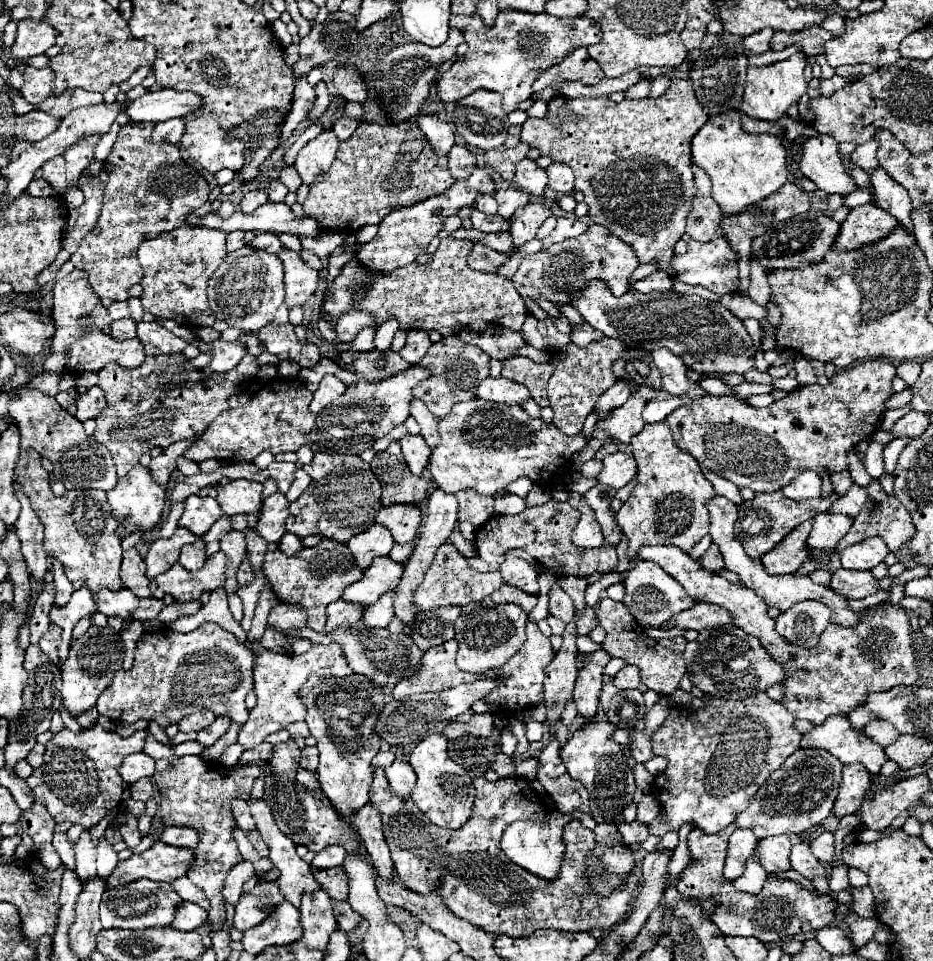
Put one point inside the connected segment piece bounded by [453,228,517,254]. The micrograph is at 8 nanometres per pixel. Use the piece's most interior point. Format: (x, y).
(502, 243)

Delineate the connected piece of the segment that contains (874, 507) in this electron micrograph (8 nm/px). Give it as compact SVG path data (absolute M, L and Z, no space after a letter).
M871 480L869 486L867 486L867 490L869 490L869 500L867 500L865 506L861 508L861 514L855 518L855 522L853 522L851 530L847 532L847 536L837 544L837 550L839 550L839 552L845 550L845 548L851 546L851 544L857 544L857 542L863 542L865 538L871 538L871 536L883 538L885 544L889 546L889 550L895 552L895 550L899 550L899 548L903 546L903 542L907 542L907 540L913 536L915 526L913 526L911 516L909 516L909 512L905 510L905 506L903 506L897 498L887 496L887 494L883 492L879 480Z

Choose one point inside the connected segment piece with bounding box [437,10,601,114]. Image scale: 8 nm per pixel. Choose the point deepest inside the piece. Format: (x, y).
(508, 57)

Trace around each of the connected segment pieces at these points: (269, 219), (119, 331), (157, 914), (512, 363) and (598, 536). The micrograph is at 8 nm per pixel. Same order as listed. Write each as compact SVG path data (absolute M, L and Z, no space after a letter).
M265 202L253 214L233 212L233 216L227 220L219 218L219 214L207 214L205 218L201 218L199 226L221 228L225 232L233 232L233 230L273 232L273 234L287 232L297 238L305 238L305 236L315 238L321 232L321 226L317 220L309 216L297 218L285 202Z
M121 318L121 320L113 320L111 324L111 336L115 340L127 340L127 338L135 338L135 322L131 318Z
M141 878L137 882L131 882L129 886L117 886L107 888L101 900L101 922L103 928L129 928L129 930L145 930L153 926L169 926L175 914L175 906L181 902L177 894L173 894L171 884L165 882L153 882L147 878Z
M509 358L503 362L503 376L523 384L531 398L539 404L545 406L545 382L549 382L553 372L551 364L537 364L529 358Z
M577 492L569 494L569 506L577 508L581 512L581 520L577 524L577 528L573 530L573 544L579 548L599 548L603 546L603 534L601 530L597 530L597 522L593 518L593 510L591 506L585 502L585 498Z

